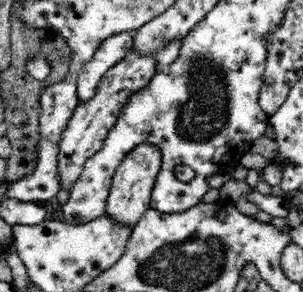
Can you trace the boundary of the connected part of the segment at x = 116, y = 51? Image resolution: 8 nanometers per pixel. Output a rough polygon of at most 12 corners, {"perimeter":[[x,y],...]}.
{"perimeter":[[131,31],[101,42],[77,78],[80,102],[101,78],[134,47]]}

